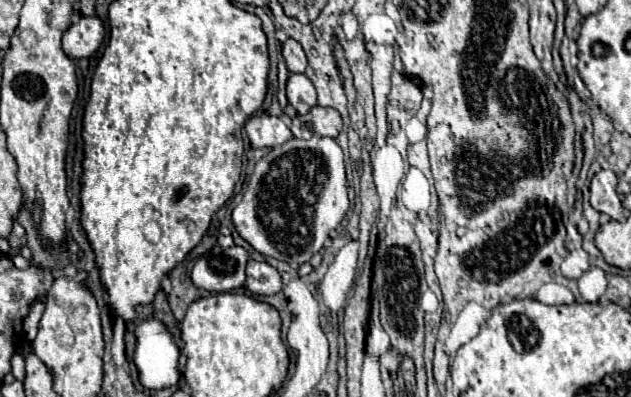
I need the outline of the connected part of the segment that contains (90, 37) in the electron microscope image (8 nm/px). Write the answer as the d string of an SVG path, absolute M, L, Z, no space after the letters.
M81 16L63 34L63 48L69 58L85 58L97 52L103 40L103 22L95 16Z

